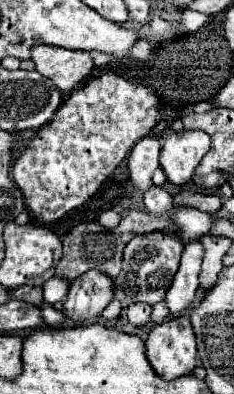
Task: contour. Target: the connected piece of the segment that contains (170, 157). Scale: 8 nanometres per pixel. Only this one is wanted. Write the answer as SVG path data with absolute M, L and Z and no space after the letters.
M202 130L174 132L166 138L160 156L160 168L174 186L184 186L192 180L196 166L210 150L210 136Z

